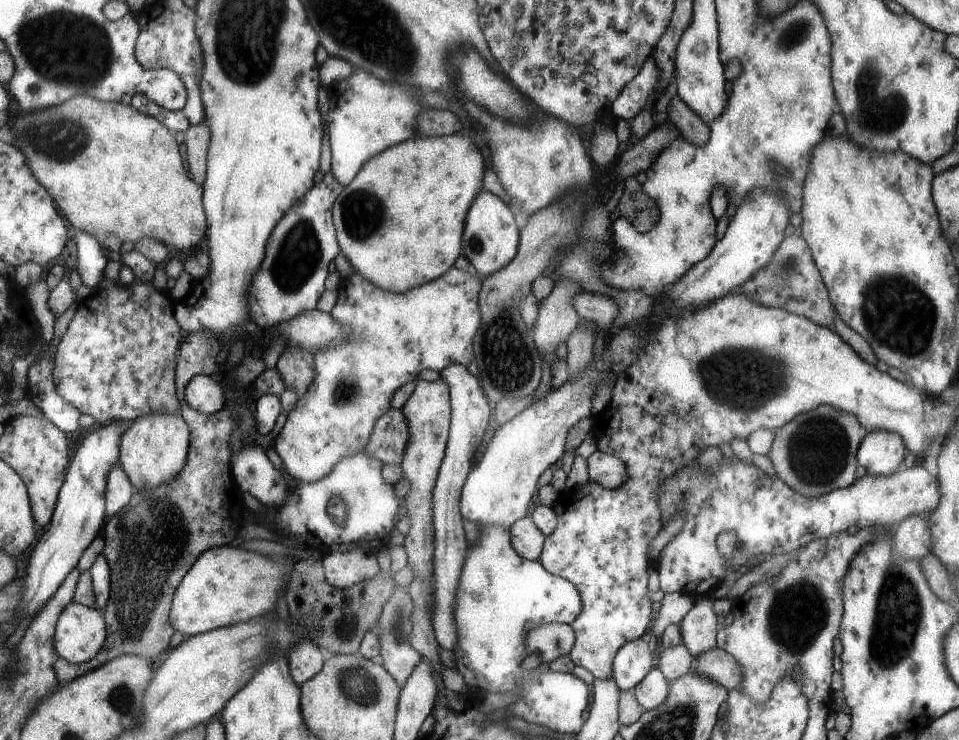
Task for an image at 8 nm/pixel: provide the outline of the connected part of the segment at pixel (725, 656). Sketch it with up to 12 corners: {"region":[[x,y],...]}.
{"region":[[711,648],[692,660],[728,692],[743,682],[743,666],[725,649]]}

